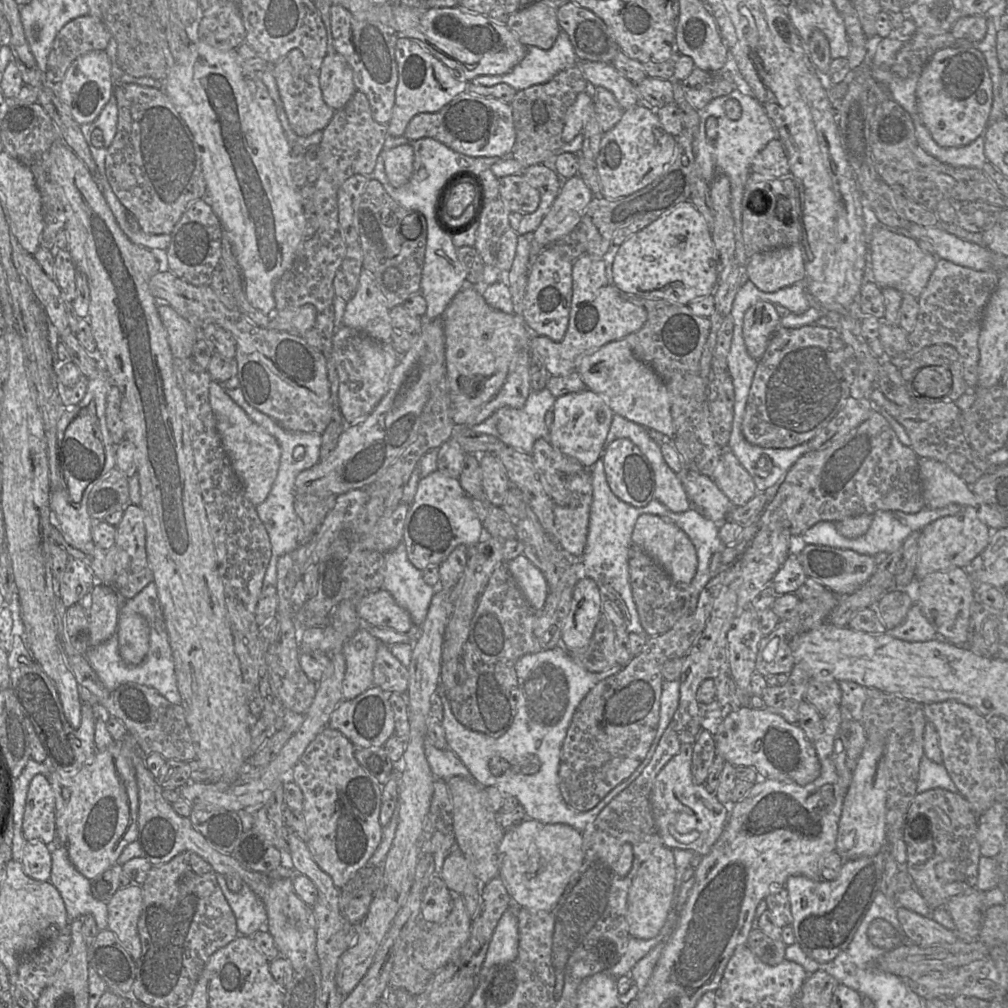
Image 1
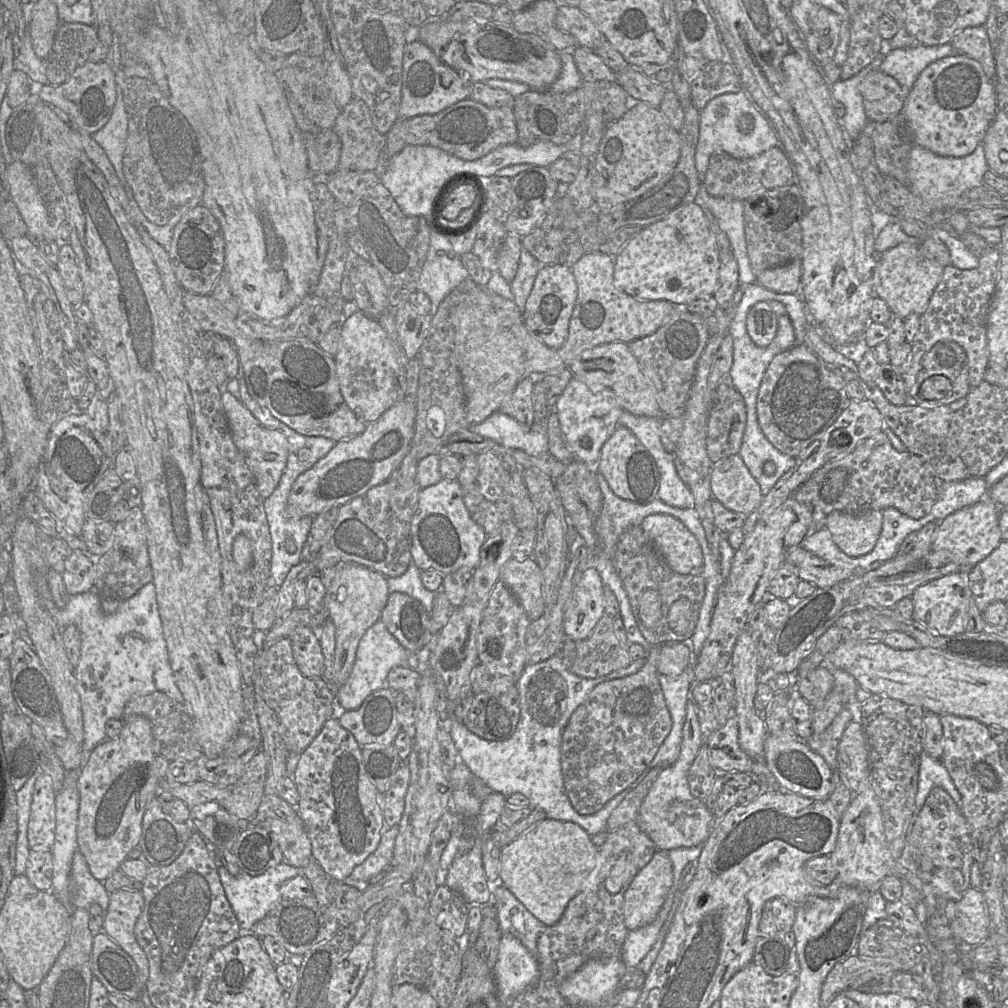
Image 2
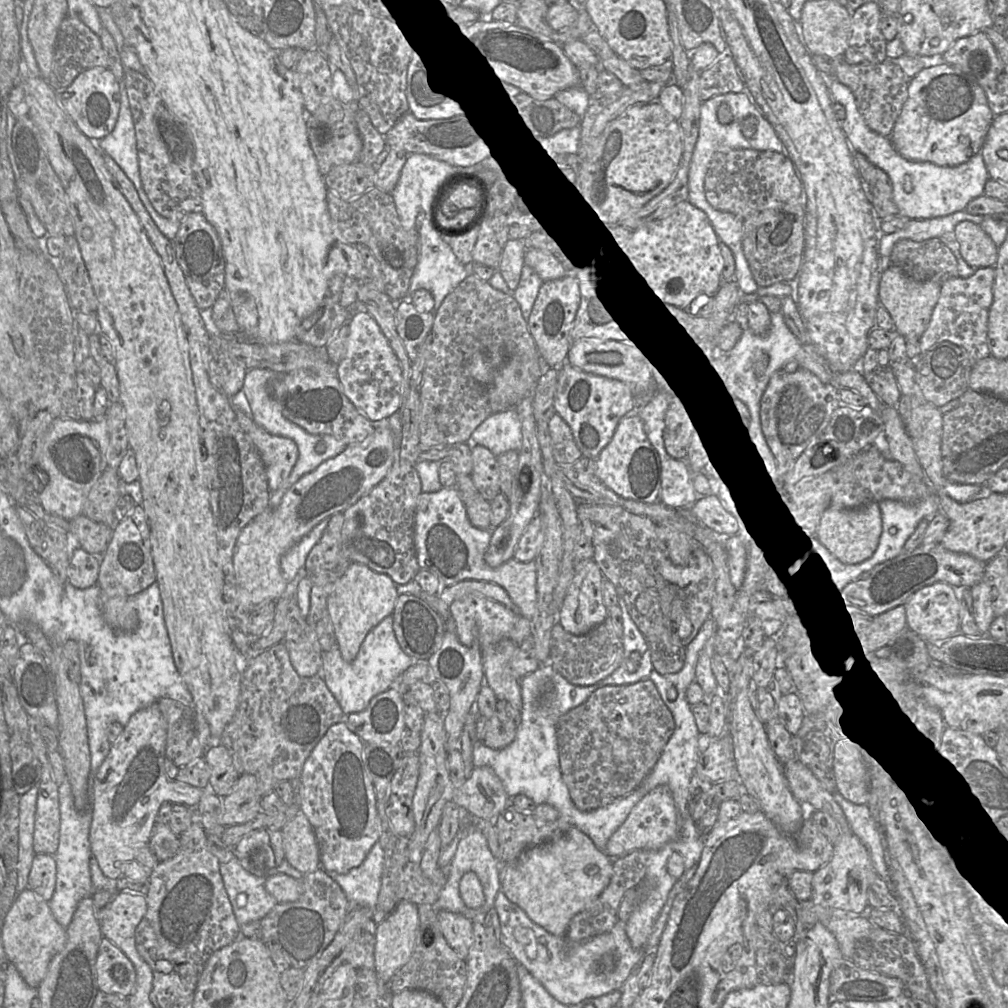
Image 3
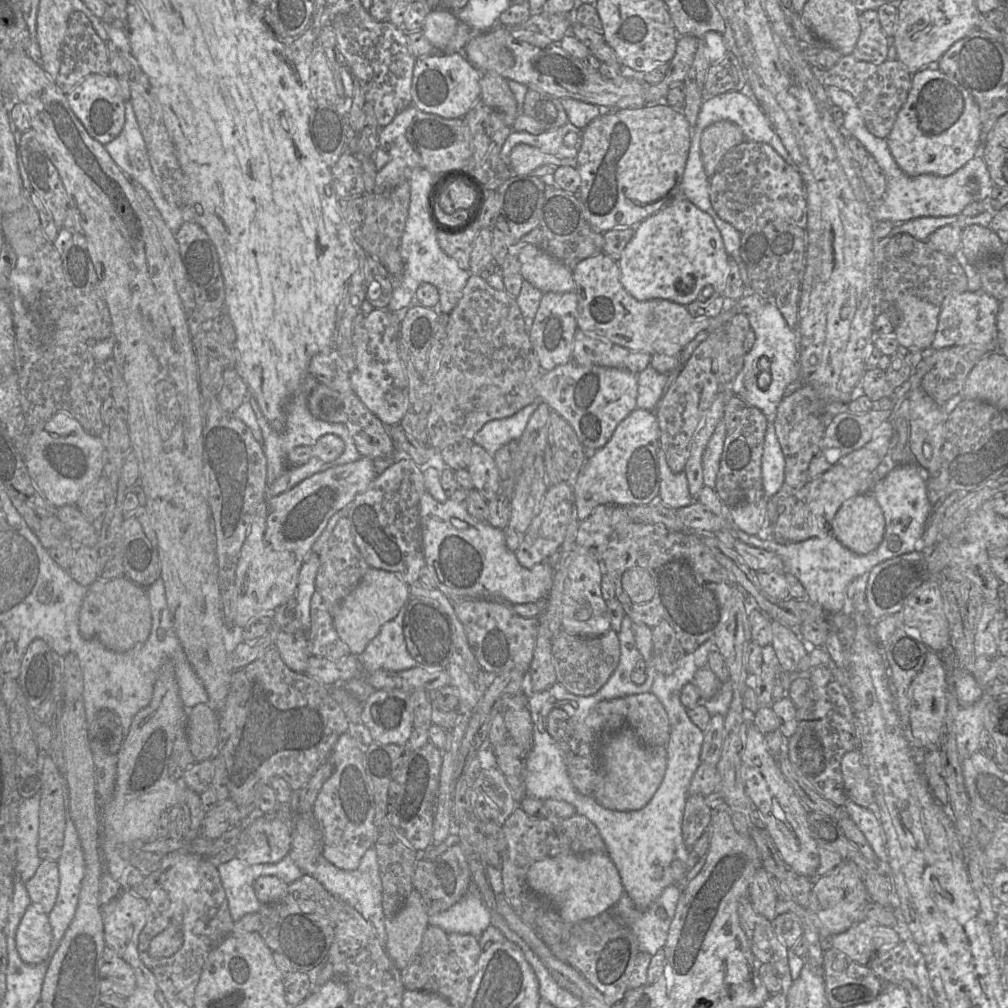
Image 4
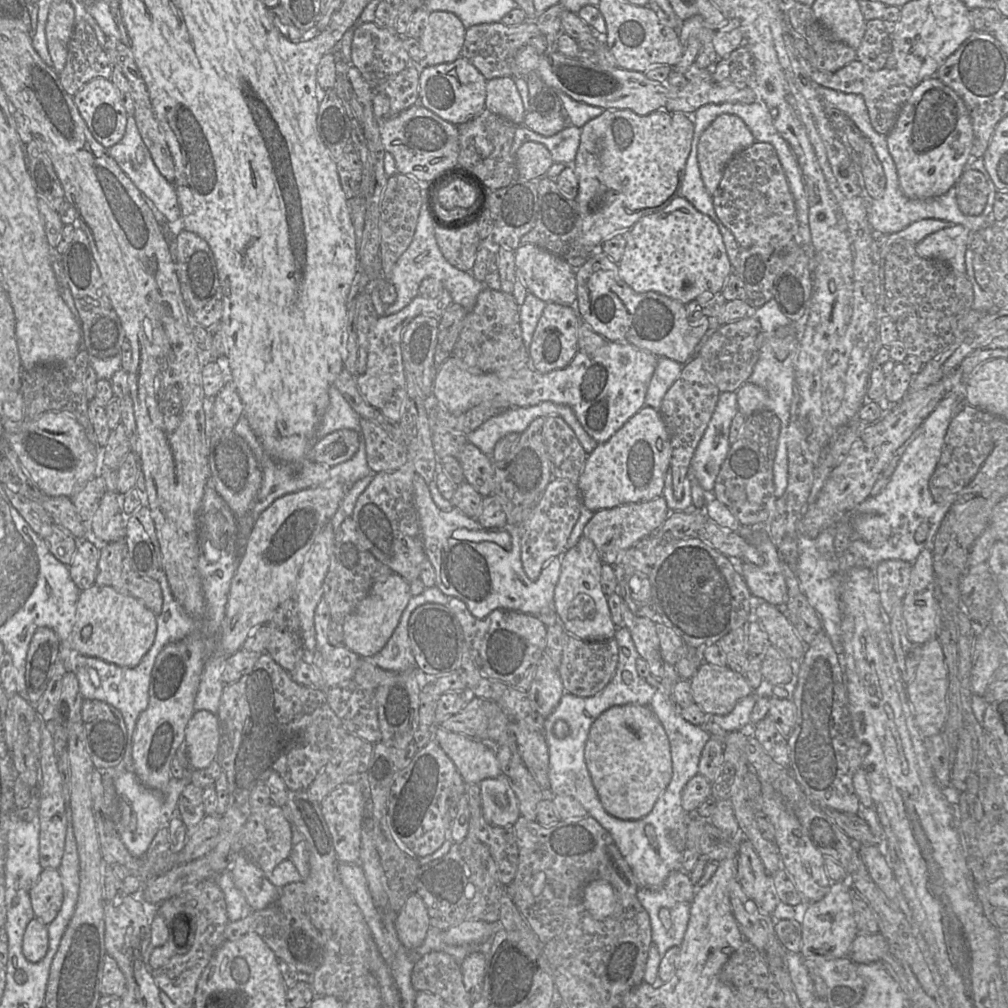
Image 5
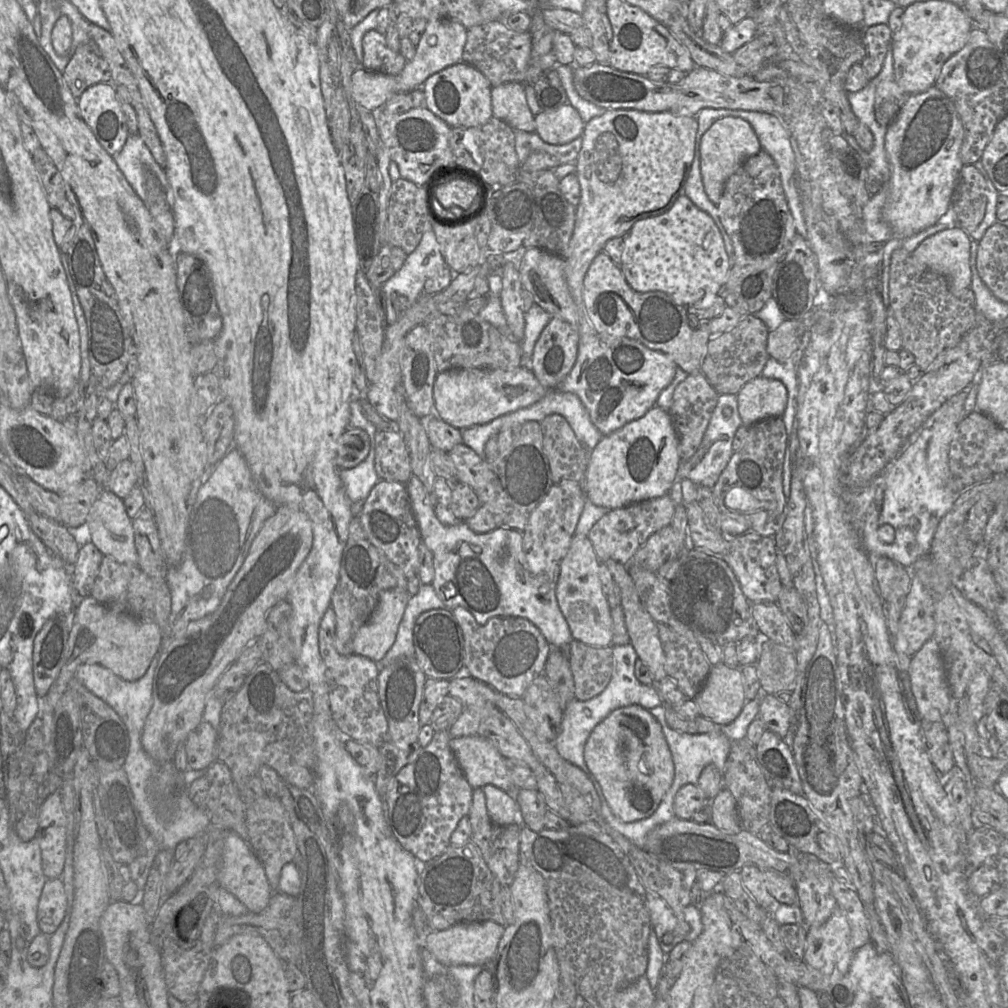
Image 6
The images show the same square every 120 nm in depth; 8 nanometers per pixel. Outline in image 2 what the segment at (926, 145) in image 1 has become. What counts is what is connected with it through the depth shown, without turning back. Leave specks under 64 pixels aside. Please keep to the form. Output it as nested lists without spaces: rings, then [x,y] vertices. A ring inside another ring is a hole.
[[[913,143],[908,160],[908,187],[930,213],[942,213],[953,206],[956,199],[966,190],[984,183],[984,173],[989,169],[983,144],[963,157],[941,156]]]

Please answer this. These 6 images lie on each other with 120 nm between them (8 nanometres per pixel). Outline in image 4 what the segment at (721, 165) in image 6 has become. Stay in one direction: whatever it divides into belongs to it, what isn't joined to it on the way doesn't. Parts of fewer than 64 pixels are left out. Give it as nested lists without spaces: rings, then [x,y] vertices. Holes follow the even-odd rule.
[[[728,120],[713,123],[703,131],[700,150],[708,178],[714,175],[724,155],[744,140],[741,129]]]

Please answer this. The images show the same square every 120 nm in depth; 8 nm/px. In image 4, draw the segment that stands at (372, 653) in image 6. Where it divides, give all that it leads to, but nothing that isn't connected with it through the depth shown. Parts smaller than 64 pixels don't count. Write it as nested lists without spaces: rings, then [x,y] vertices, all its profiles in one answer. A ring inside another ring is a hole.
[[[370,567],[357,587],[340,603],[333,624],[339,638],[348,645],[350,653],[360,655],[381,627],[396,617],[411,598],[409,585],[396,574]]]

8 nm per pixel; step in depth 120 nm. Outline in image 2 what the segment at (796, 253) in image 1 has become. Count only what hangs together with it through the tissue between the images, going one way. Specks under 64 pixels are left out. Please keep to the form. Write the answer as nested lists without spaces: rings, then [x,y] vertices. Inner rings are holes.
[[[801,259],[770,268],[756,276],[756,283],[775,293],[799,293],[802,278]]]

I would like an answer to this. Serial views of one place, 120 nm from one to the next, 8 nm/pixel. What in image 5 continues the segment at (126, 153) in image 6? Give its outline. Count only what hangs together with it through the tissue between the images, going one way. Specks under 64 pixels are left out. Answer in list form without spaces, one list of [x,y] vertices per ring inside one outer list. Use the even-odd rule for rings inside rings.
[[[134,116],[128,117],[125,134],[120,142],[108,149],[122,171],[142,193],[144,199],[149,199],[161,213],[163,223],[173,223],[181,220],[181,209],[174,184],[164,178],[157,169],[148,148],[145,146],[137,129]]]

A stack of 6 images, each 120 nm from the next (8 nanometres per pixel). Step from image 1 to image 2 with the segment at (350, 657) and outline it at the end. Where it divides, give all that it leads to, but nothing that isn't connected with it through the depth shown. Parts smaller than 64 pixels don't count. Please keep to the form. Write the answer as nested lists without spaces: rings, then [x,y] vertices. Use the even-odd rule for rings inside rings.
[[[380,620],[367,629],[359,641],[351,673],[345,683],[336,689],[335,695],[339,704],[346,710],[358,709],[372,692],[386,686],[389,671],[405,663],[409,652],[388,631]]]

